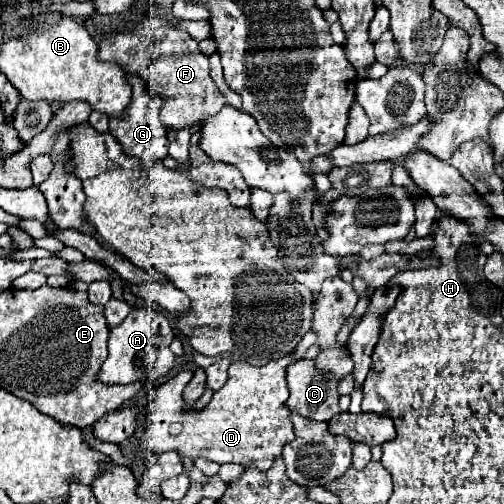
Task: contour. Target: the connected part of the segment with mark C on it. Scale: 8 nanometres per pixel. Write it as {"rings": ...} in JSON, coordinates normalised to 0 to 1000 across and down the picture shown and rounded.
{"rings":[[[593,714],[569,726],[569,758],[577,786],[573,813],[593,817],[617,833],[649,837],[673,813],[673,750],[657,738],[625,738],[625,714]]]}

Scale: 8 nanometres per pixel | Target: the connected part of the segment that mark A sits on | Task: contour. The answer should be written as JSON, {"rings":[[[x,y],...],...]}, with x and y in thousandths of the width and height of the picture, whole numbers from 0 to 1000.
{"rings":[[[268,607],[256,627],[220,655],[216,706],[200,726],[196,754],[208,762],[256,762],[268,754],[288,754],[288,762],[300,762],[304,754],[327,746],[347,718],[347,702],[335,694],[343,667],[343,651],[323,619]]]}

